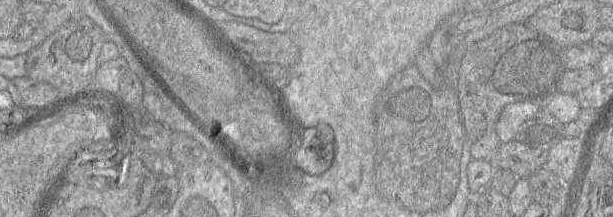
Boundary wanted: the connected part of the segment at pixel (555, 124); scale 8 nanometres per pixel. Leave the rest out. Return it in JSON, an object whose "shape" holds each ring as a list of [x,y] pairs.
{"shape":[[[540,109],[522,123],[514,140],[532,148],[549,150],[563,138],[564,126],[546,109]]]}

